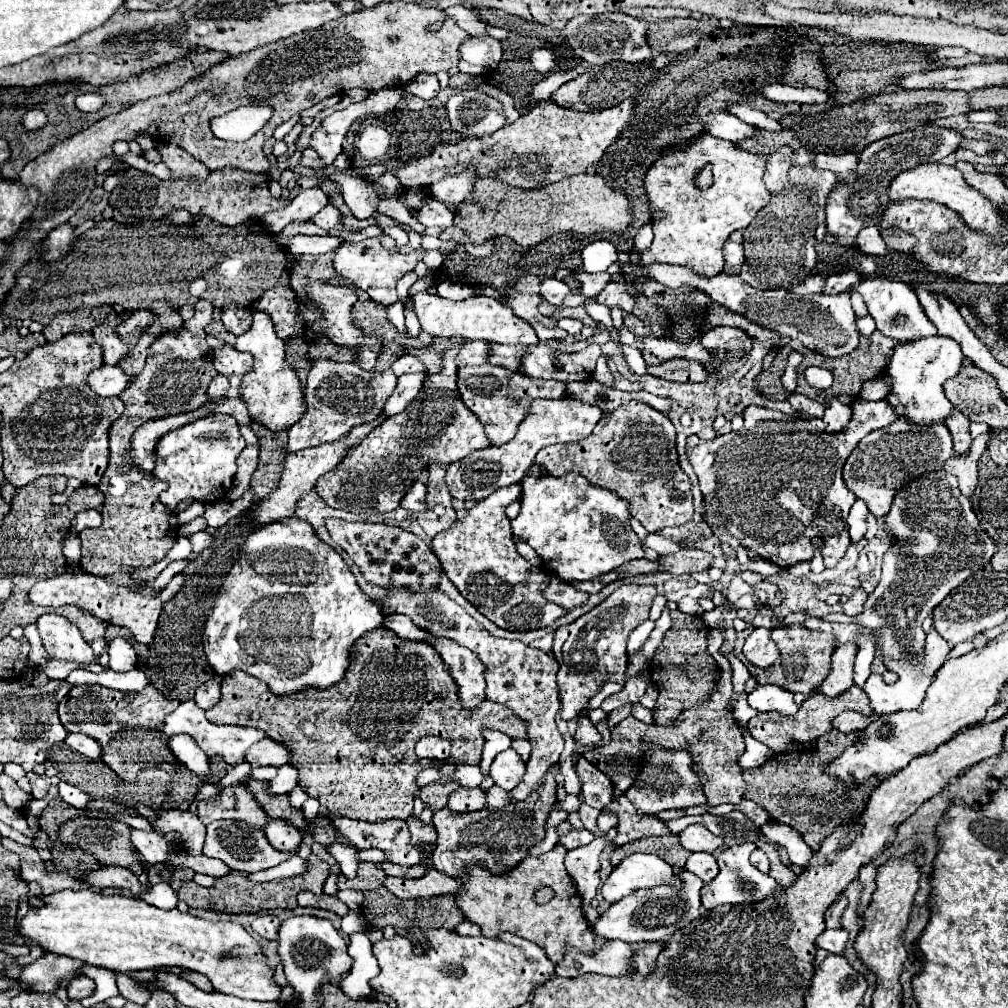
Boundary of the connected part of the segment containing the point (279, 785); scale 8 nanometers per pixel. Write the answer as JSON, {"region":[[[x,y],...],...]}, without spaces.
{"region":[[[291,764],[281,766],[281,772],[270,781],[268,793],[270,795],[289,794],[297,786],[297,776],[299,776],[299,770],[295,766]]]}

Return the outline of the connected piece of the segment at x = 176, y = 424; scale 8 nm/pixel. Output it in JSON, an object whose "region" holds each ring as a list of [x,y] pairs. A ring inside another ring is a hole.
{"region":[[[201,408],[195,412],[185,412],[185,414],[175,414],[175,416],[159,418],[153,422],[145,422],[145,426],[139,426],[135,430],[133,442],[131,442],[131,458],[137,464],[137,468],[151,472],[155,466],[155,444],[157,444],[157,440],[163,434],[167,434],[175,428],[181,428],[181,426],[197,420],[197,418],[209,416],[209,414],[211,414],[209,410]]]}

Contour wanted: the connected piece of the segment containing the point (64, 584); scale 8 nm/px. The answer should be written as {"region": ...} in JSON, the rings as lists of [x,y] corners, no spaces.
{"region":[[[75,568],[75,570],[67,570],[63,572],[61,576],[55,576],[55,578],[49,578],[49,580],[43,580],[43,582],[37,582],[33,588],[31,588],[31,602],[35,604],[41,604],[41,606],[51,606],[51,608],[59,608],[59,606],[65,606],[65,604],[73,604],[77,606],[81,612],[89,612],[93,614],[95,618],[99,618],[101,622],[105,624],[113,624],[113,626],[123,626],[123,628],[129,628],[133,638],[141,644],[149,644],[151,638],[153,638],[153,632],[155,632],[155,626],[157,626],[157,618],[161,614],[161,608],[163,604],[173,598],[181,584],[185,582],[185,576],[183,574],[177,574],[171,584],[161,590],[161,594],[155,598],[153,596],[153,588],[147,586],[147,588],[141,588],[139,592],[131,592],[123,586],[113,586],[109,582],[105,582],[103,578],[99,576],[91,576],[91,574],[83,574],[83,570]]]}

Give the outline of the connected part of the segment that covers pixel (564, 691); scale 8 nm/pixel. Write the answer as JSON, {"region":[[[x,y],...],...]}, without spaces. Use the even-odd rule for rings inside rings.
{"region":[[[635,584],[619,586],[597,608],[577,618],[573,624],[561,626],[555,632],[553,652],[559,662],[557,686],[559,686],[563,720],[571,720],[581,712],[581,708],[589,702],[589,698],[595,692],[599,692],[599,688],[605,684],[603,682],[605,676],[613,682],[625,682],[627,638],[641,622],[649,618],[649,610],[655,596],[657,596],[657,590],[653,586],[635,586]],[[601,622],[605,622],[607,626],[599,634],[595,632],[595,626]]]}

